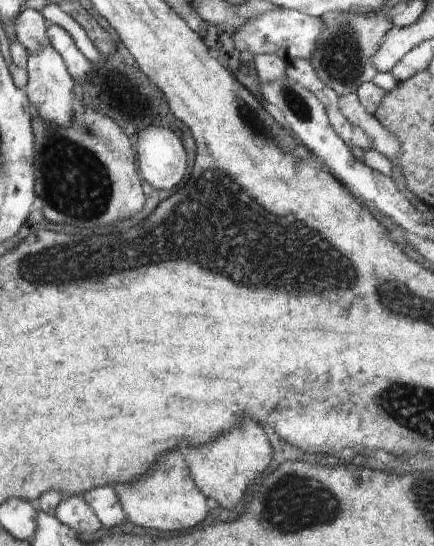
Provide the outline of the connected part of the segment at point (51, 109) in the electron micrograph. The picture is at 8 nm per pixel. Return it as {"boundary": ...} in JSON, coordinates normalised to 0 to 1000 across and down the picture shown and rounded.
{"boundary":[[[113,77],[92,97],[65,103],[58,126],[65,132],[65,152],[53,167],[81,201],[78,209],[115,229],[154,236],[166,227],[182,189],[168,168],[175,150],[159,136],[141,101]]]}

